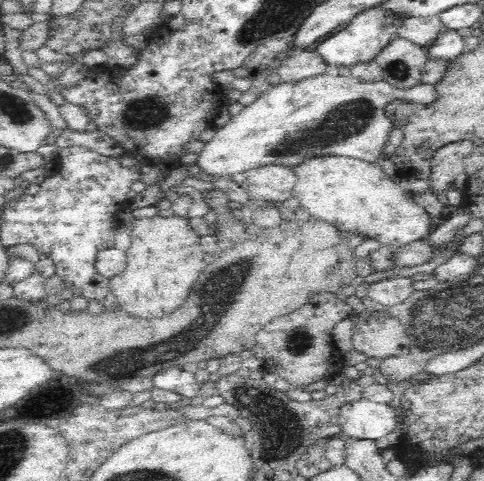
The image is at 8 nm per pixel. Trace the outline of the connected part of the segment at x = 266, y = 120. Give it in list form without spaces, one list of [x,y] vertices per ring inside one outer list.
[[[320,76],[306,78],[294,83],[280,83],[266,90],[250,106],[245,107],[240,114],[231,118],[223,128],[219,128],[204,149],[198,155],[198,166],[208,173],[234,174],[252,170],[262,166],[280,164],[294,166],[306,156],[314,154],[336,154],[348,156],[368,163],[375,163],[382,156],[382,150],[395,124],[388,117],[387,108],[393,103],[406,102],[416,106],[433,106],[440,100],[437,87],[432,84],[421,84],[417,88],[404,91],[382,80],[361,80],[356,76]]]

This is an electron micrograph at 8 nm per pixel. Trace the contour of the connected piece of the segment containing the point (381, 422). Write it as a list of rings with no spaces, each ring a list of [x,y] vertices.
[[[360,399],[345,404],[340,424],[346,435],[378,440],[396,430],[396,409],[386,403]]]

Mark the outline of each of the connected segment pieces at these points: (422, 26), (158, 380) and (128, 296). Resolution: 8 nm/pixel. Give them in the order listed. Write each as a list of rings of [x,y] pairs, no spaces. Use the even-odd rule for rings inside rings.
[[[412,15],[404,20],[404,24],[397,32],[397,37],[414,46],[429,48],[440,36],[442,26],[439,15],[426,17]]]
[[[182,367],[160,368],[151,376],[151,379],[155,388],[176,391],[188,398],[198,396],[198,382],[195,380],[194,374],[183,370]]]
[[[127,209],[118,214],[120,223],[132,224],[131,240],[129,247],[124,250],[127,254],[127,264],[119,275],[109,279],[111,292],[117,301],[128,309],[130,313],[151,317],[161,315],[163,312],[171,311],[179,305],[188,294],[191,286],[196,282],[207,264],[204,261],[204,252],[200,249],[200,236],[192,228],[189,218],[182,218],[172,213],[171,216],[134,216],[132,210]]]

